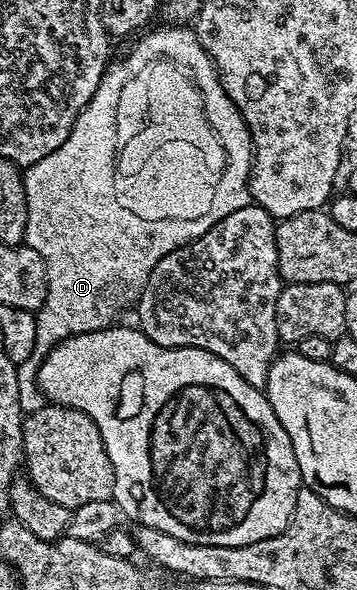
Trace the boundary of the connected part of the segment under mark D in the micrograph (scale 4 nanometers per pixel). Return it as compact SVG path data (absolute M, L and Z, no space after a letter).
M172 24L164 27L166 30L150 29L146 38L138 37L135 45L139 47L137 54L149 54L147 58L155 58L159 54L171 56L181 64L187 64L191 68L191 72L195 74L207 104L215 104L215 124L217 128L221 128L227 140L227 148L231 148L231 170L233 170L233 178L235 180L235 190L239 192L239 202L231 204L229 208L225 204L225 210L217 210L211 214L201 216L199 220L187 220L187 216L193 216L193 212L189 214L189 204L181 204L185 200L185 192L187 192L187 184L191 180L197 180L197 170L193 170L193 162L187 160L189 150L159 150L155 160L157 160L157 182L153 184L151 192L157 190L157 200L153 204L157 204L157 210L147 210L145 212L145 220L141 218L131 218L129 224L135 226L143 226L143 236L113 236L113 234L105 234L105 238L81 238L81 228L75 230L75 222L69 222L71 216L71 202L65 200L65 194L69 192L67 184L73 182L73 174L77 174L77 166L79 172L105 172L109 174L109 164L111 164L111 150L113 150L113 104L115 98L119 98L119 88L123 81L123 70L116 66L110 65L106 69L104 76L101 77L99 88L95 92L95 96L85 106L84 112L75 120L75 124L71 128L71 132L67 136L67 140L63 140L63 144L59 148L55 148L55 152L51 152L47 156L43 156L43 160L39 160L34 166L28 167L24 171L25 191L27 192L27 232L25 233L24 245L30 246L35 252L39 252L39 256L43 256L43 264L47 268L47 296L45 297L45 305L36 311L37 323L35 324L35 336L37 343L35 344L35 352L31 352L31 356L27 356L27 360L23 360L17 367L17 379L19 380L19 404L25 414L34 414L40 406L46 405L45 398L41 395L41 389L37 387L37 369L41 366L42 358L47 357L50 349L62 342L65 338L69 338L72 334L86 334L92 330L104 330L112 327L118 321L117 313L121 310L124 302L132 303L138 297L139 291L149 279L149 274L155 268L155 264L159 264L159 260L163 260L163 256L167 256L171 252L175 252L180 246L186 246L188 242L194 242L199 236L203 236L203 232L207 232L215 224L219 224L219 220L223 220L223 216L231 216L231 212L239 212L239 208L250 205L249 197L249 171L253 168L253 142L249 138L249 129L243 120L243 116L235 108L235 104L227 96L227 92L223 92L223 84L217 75L217 69L213 67L213 61L207 56L207 52L203 48L203 44L199 44L196 33L192 29L185 26L175 26Z

